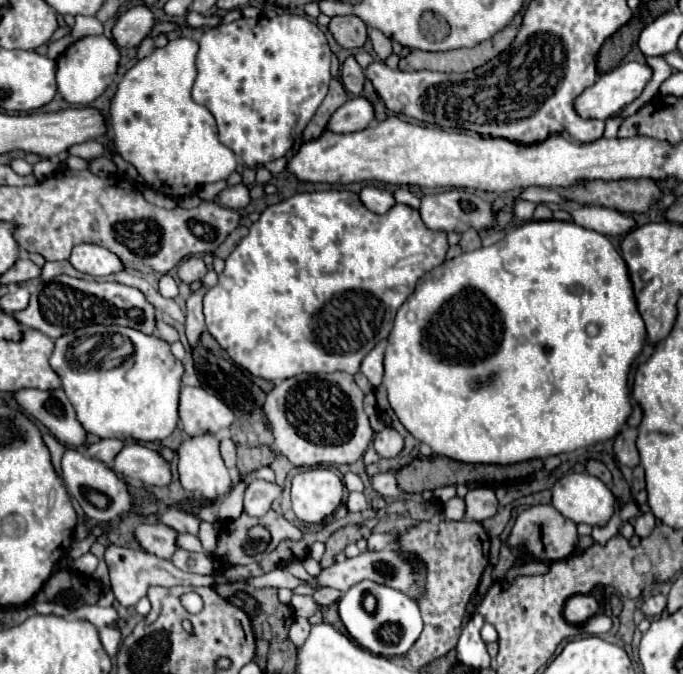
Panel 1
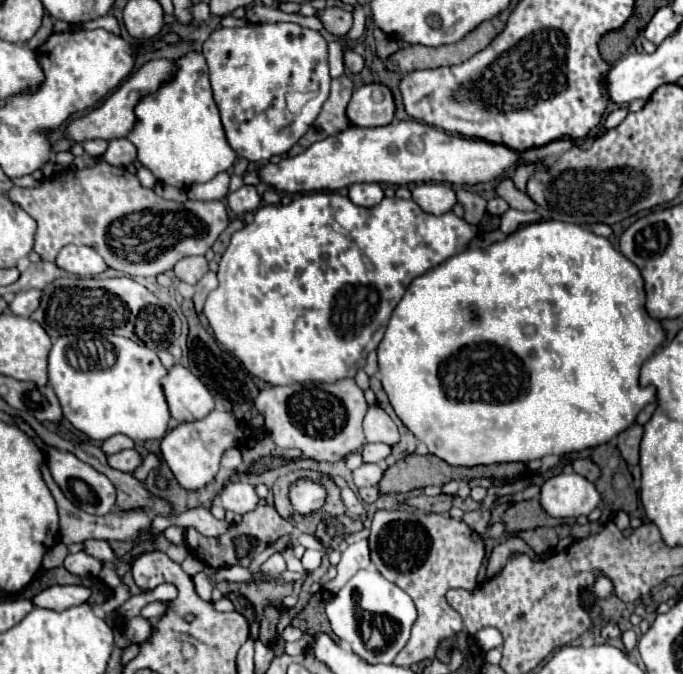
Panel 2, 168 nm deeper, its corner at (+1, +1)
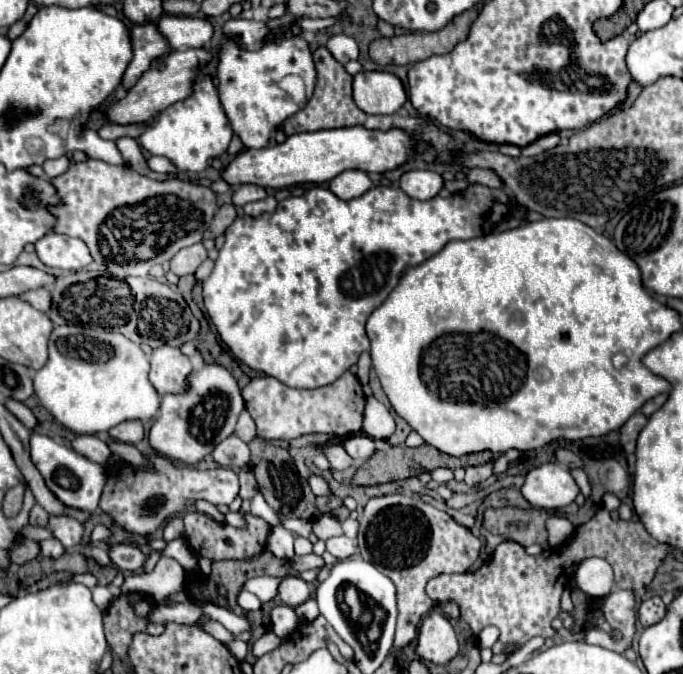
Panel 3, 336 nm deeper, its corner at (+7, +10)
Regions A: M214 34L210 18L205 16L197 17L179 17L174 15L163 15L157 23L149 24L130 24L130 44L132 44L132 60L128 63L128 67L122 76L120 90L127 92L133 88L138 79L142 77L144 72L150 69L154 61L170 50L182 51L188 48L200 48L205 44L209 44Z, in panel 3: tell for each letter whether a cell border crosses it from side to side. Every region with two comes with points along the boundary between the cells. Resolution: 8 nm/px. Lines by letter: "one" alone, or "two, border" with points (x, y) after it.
A: two, border (157, 23), (157, 29), (166, 38), (170, 49)

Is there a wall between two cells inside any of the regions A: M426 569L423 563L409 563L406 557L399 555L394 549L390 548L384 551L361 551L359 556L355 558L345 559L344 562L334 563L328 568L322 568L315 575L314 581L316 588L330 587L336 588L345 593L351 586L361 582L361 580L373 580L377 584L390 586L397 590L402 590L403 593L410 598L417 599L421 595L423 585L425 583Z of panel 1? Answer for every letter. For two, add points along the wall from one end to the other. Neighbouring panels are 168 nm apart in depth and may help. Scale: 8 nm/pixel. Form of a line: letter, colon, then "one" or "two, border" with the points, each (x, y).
A: one

